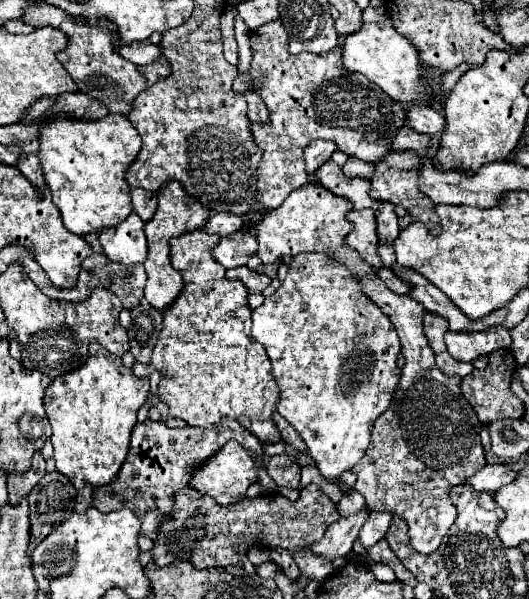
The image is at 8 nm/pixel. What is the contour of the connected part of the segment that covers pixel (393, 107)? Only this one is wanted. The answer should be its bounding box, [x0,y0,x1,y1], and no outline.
[250,20,406,208]

